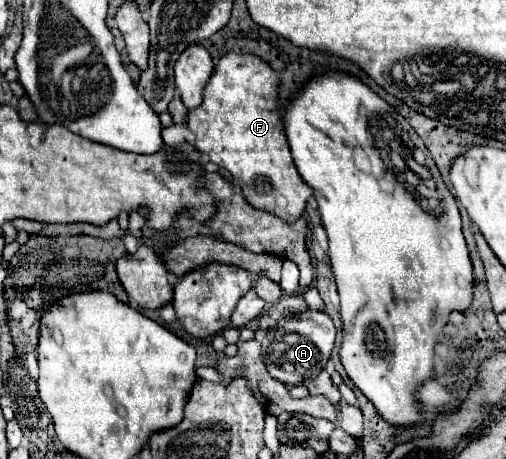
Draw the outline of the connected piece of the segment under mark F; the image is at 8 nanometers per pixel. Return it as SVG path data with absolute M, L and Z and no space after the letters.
M226 53L222 55L220 63L216 65L206 91L204 91L204 101L200 107L192 109L188 113L188 129L194 133L194 145L210 157L212 163L218 167L224 167L232 173L232 177L240 183L244 199L262 211L268 211L282 221L294 223L300 219L300 215L306 209L306 201L312 197L312 189L304 183L300 177L290 145L286 139L284 123L282 123L282 113L278 105L278 91L280 91L280 79L274 73L274 69L262 61L256 55L236 55L236 53Z

